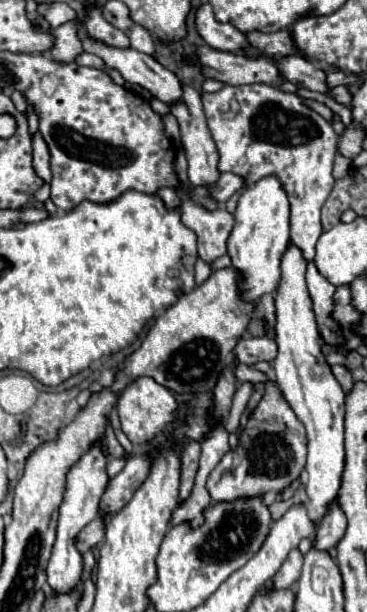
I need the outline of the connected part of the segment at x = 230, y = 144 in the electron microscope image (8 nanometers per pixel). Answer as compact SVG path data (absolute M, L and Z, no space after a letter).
M226 85L216 93L202 93L202 105L208 119L210 133L220 151L218 169L238 173L246 179L246 187L252 187L260 177L274 175L282 181L288 201L292 205L290 215L290 239L302 249L308 259L306 283L314 301L314 313L320 333L326 343L342 343L344 337L332 321L332 295L334 285L328 283L314 267L314 247L322 233L320 209L334 187L332 163L338 153L338 135L332 125L316 111L304 105L304 99L296 93L284 93L272 85Z

